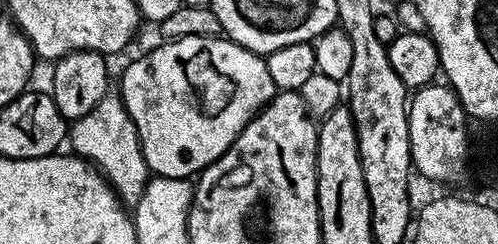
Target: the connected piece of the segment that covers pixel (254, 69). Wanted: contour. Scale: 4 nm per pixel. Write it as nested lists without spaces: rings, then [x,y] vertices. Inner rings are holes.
[[[183,36],[172,40],[165,40],[160,43],[162,46],[154,48],[150,54],[145,54],[142,58],[137,58],[125,71],[121,74],[121,87],[119,93],[125,101],[127,112],[131,116],[131,120],[137,129],[137,135],[141,141],[141,151],[145,157],[145,162],[149,165],[150,171],[158,178],[188,178],[200,175],[201,171],[206,170],[215,160],[219,160],[219,156],[223,156],[223,152],[227,152],[227,148],[231,148],[231,144],[243,132],[243,128],[249,121],[257,117],[269,102],[272,101],[275,87],[271,80],[271,72],[267,72],[267,64],[265,58],[259,54],[253,54],[247,48],[243,48],[239,44],[229,41],[224,36],[215,38],[204,38],[203,36]]]

